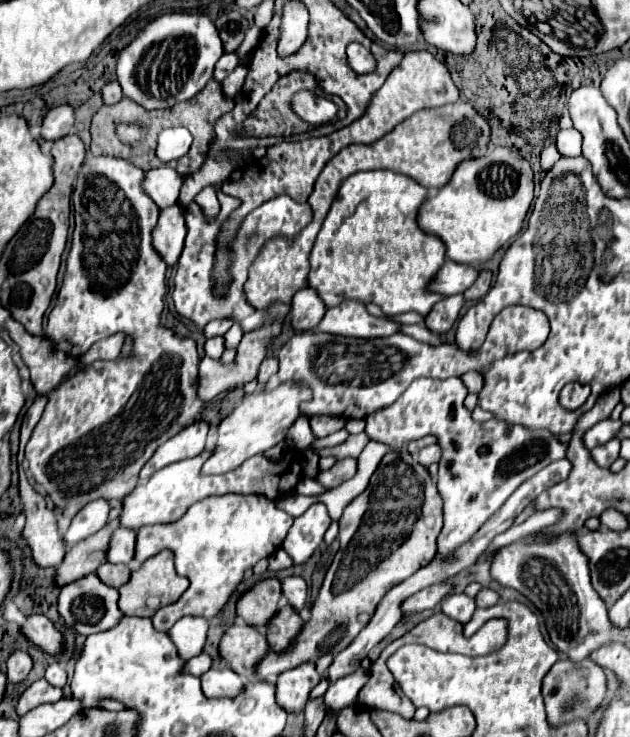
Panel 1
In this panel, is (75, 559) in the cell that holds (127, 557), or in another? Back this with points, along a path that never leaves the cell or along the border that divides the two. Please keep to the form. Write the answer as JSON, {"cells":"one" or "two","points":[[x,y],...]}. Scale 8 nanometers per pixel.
{"cells":"two","points":[[108,562],[106,556],[107,551],[109,550],[109,543],[112,539],[113,533],[120,526]]}

